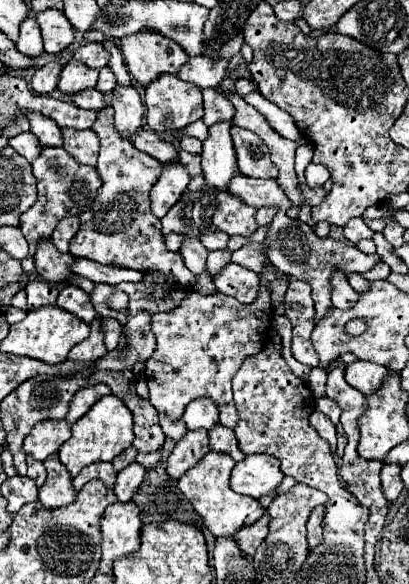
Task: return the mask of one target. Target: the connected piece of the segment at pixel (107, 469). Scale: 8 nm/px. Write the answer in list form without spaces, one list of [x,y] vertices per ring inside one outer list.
[[[96,462],[96,464],[86,466],[86,468],[72,480],[72,486],[74,486],[74,490],[80,490],[86,482],[90,482],[90,480],[94,480],[94,478],[102,480],[108,488],[112,488],[112,486],[116,484],[116,472],[114,472],[112,464],[110,464],[110,462]]]

